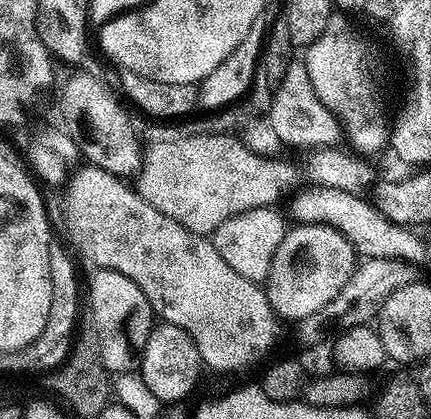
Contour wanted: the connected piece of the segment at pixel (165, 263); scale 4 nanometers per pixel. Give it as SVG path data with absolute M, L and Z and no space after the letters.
M77 166L75 170L71 172L70 178L66 183L68 192L64 195L64 203L68 206L68 231L72 234L72 239L76 242L77 249L93 263L93 268L101 271L122 273L122 277L130 277L130 281L134 281L134 285L138 285L138 289L142 289L142 293L146 293L146 301L150 301L153 312L155 312L163 322L169 323L170 325L178 325L178 329L182 329L192 338L200 354L200 362L207 370L209 367L212 371L232 371L234 369L240 369L246 363L250 363L258 358L259 355L271 345L272 338L279 333L279 325L281 326L278 322L278 316L274 313L274 309L268 300L267 290L265 290L261 284L255 283L254 281L246 281L246 277L234 273L234 269L230 269L230 265L226 265L226 261L222 261L221 255L218 254L218 249L214 249L214 245L209 236L194 233L190 229L178 225L178 221L170 221L170 217L166 217L166 213L158 213L158 209L154 209L154 205L150 205L150 201L146 201L136 192L135 186L128 184L127 187L127 185L124 184L127 182L125 182L121 176L112 175L110 172L107 172L106 169L96 166L83 166L84 167Z

